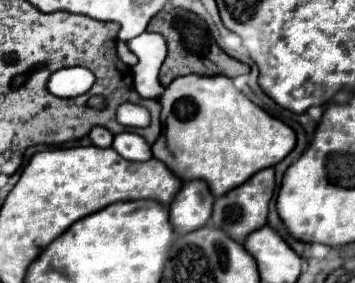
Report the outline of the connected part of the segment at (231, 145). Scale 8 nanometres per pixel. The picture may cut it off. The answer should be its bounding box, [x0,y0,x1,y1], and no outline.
[153,76,295,196]

